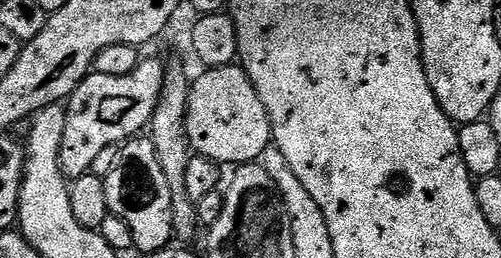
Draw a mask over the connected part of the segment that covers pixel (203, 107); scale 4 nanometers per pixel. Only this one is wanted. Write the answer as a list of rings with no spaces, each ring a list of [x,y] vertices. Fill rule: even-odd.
[[[239,64],[215,66],[192,79],[189,87],[187,136],[190,147],[204,158],[236,168],[256,163],[273,141],[271,120],[259,92]]]

